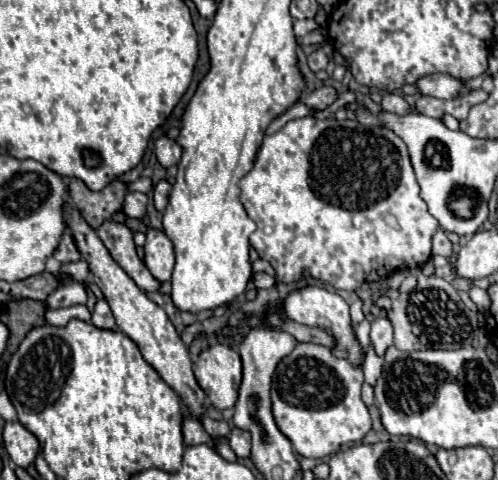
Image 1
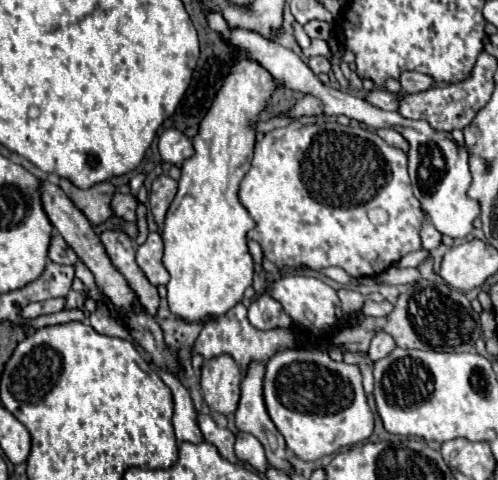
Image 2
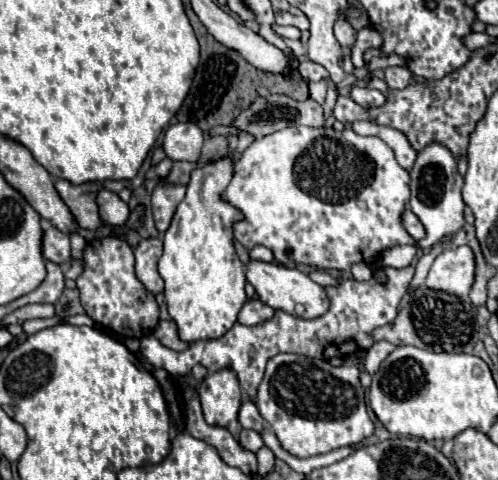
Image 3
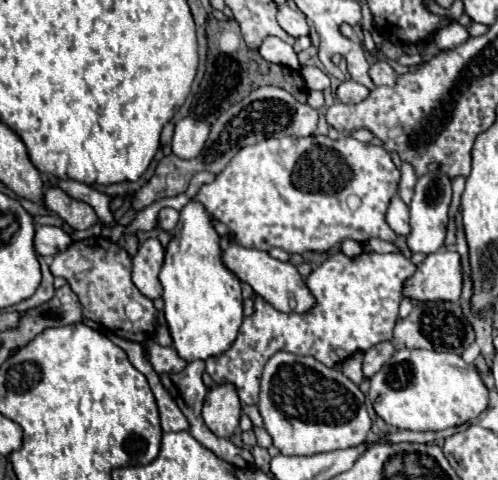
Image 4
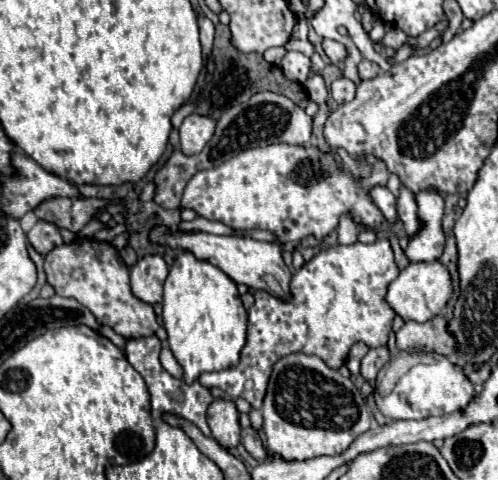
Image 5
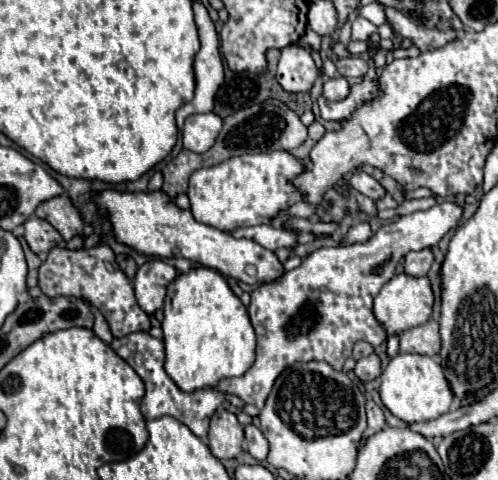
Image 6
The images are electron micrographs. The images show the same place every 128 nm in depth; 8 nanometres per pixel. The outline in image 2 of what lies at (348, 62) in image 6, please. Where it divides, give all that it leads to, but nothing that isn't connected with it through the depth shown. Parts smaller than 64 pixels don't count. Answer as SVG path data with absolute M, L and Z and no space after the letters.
M402 72L402 76L400 76L400 84L402 84L402 90L408 92L408 94L424 92L424 90L436 86L436 82L432 80L432 76L428 76L428 74L420 74L420 72Z

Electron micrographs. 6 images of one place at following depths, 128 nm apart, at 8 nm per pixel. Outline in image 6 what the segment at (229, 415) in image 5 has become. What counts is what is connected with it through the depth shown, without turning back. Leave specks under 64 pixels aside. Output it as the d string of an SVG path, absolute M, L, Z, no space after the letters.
M218 408L212 414L210 430L208 430L208 446L210 452L220 458L238 458L244 450L244 430L242 424L236 420L236 414L230 410Z

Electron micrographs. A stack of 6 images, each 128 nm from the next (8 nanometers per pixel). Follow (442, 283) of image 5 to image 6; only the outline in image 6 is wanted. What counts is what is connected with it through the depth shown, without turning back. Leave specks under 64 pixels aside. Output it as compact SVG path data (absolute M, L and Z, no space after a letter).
M398 274L388 284L384 284L378 296L374 298L376 320L384 324L388 334L400 334L408 328L428 322L432 314L432 306L434 306L434 292L432 292L432 284L428 276L414 278L408 274Z

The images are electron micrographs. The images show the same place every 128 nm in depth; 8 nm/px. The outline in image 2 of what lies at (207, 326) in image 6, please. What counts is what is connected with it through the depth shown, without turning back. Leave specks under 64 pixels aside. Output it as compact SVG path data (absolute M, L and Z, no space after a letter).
M228 44L230 56L232 56L232 68L228 70L228 76L224 78L224 84L220 86L220 92L216 92L216 100L212 100L212 108L204 114L198 126L198 134L192 138L194 156L190 156L182 164L182 174L178 180L178 192L166 212L164 222L164 266L170 272L168 282L168 306L170 312L188 320L198 322L208 314L222 316L228 312L236 302L242 300L244 290L252 284L254 278L254 260L248 250L248 238L246 234L256 226L256 222L250 218L248 210L238 200L238 188L240 180L250 168L252 152L256 144L256 118L258 114L268 106L270 96L280 86L280 82L256 60L248 60L236 46Z

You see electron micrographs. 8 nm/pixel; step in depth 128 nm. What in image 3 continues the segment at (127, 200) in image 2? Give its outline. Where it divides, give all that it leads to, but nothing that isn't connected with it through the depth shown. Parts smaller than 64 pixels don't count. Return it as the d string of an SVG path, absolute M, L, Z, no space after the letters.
M110 190L98 192L98 206L100 206L102 220L108 222L108 224L114 224L114 226L122 226L130 216L128 204L122 202L120 196L110 192Z

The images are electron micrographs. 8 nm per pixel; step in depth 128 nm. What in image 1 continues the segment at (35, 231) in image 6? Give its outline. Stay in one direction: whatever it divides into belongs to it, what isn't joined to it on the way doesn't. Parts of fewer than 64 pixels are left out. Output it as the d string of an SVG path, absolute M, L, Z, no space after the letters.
M64 232L64 238L62 238L62 242L60 242L54 258L58 262L62 262L62 264L66 264L66 262L78 262L82 258L82 254L76 248L76 242L72 240L72 234L70 232Z

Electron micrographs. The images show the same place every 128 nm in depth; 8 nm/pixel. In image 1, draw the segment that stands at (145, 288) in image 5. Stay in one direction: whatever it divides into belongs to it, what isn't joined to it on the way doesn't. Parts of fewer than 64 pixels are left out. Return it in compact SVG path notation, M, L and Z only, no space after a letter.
M148 228L144 244L144 264L160 282L168 282L174 268L174 246L162 230Z

